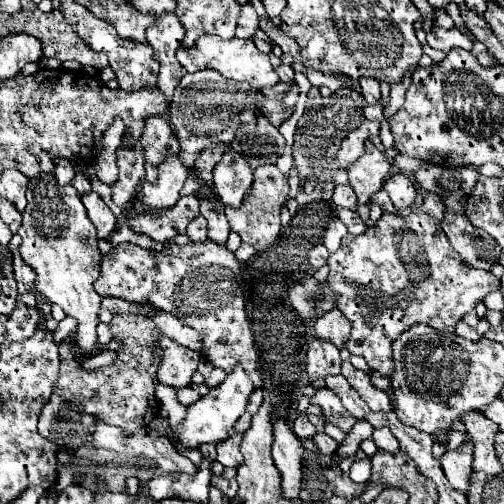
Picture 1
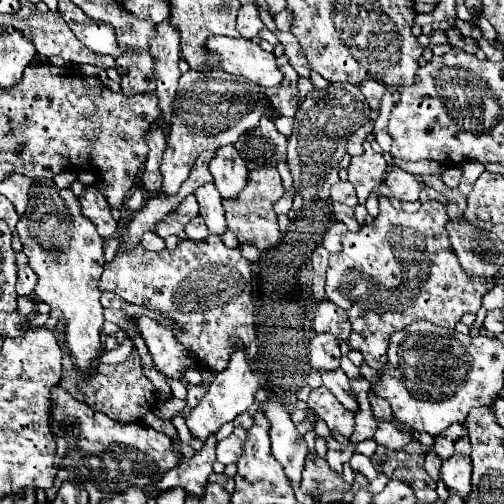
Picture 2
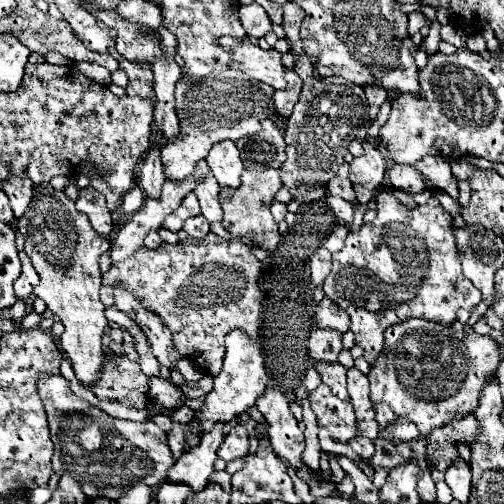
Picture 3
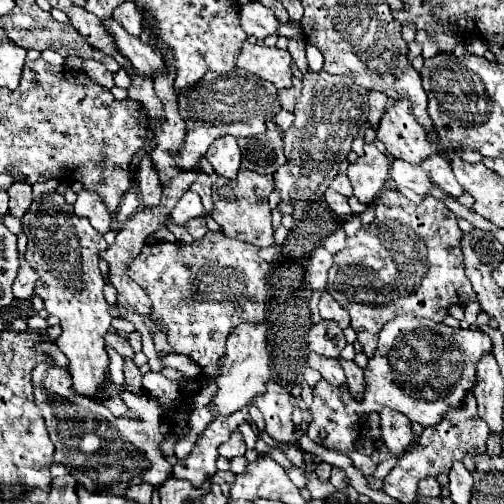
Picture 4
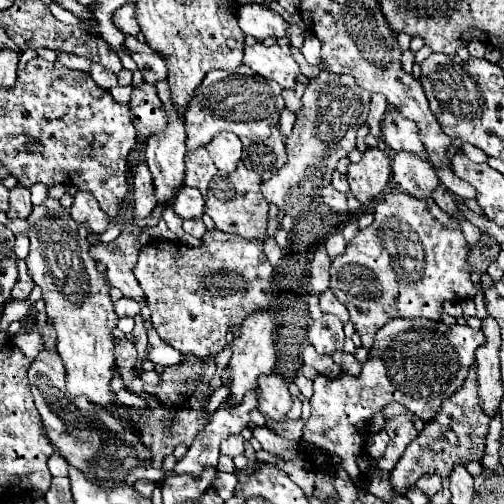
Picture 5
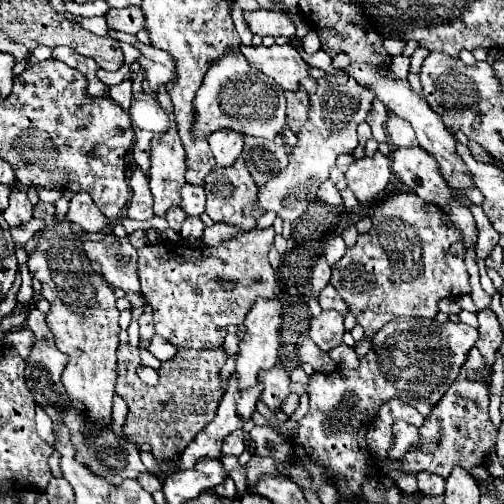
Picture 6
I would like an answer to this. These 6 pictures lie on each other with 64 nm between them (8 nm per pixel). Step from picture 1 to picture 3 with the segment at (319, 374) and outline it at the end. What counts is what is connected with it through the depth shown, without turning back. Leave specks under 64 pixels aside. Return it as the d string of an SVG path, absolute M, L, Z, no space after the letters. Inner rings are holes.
M314 330L308 340L308 352L314 362L336 362L342 350L342 334L336 330Z

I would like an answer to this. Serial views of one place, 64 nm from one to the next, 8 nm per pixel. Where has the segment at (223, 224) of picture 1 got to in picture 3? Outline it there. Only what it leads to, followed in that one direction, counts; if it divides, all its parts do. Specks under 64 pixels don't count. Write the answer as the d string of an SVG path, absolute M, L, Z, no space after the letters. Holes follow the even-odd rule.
M206 178L204 182L200 182L196 186L194 194L200 200L202 216L210 224L220 224L222 222L222 208L220 208L220 186L218 186L218 182L214 178Z

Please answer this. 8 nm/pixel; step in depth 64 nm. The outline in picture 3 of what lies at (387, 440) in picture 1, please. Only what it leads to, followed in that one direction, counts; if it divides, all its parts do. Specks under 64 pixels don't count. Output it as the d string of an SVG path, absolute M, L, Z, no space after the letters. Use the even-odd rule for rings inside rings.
M400 418L393 429L393 436L397 443L411 441L420 436L417 426L406 418Z

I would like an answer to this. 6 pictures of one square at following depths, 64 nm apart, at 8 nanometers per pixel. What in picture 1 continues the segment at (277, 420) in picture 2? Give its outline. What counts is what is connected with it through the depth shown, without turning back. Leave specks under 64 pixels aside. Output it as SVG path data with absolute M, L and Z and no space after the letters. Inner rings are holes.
M276 418L274 424L276 426L274 426L272 458L274 458L276 468L280 468L280 474L282 474L280 488L284 488L284 496L288 496L288 500L294 500L294 498L298 498L300 482L302 482L304 448L284 420Z

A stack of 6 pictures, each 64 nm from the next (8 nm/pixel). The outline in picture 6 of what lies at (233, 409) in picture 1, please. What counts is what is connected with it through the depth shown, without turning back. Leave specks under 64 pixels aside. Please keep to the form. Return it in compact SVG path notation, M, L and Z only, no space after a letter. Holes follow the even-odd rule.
M258 300L248 312L244 320L246 334L238 342L238 358L236 358L236 374L240 388L250 388L252 384L256 384L256 376L260 370L268 370L276 364L280 346L278 328L282 324L280 316L282 316L282 304L278 300Z

